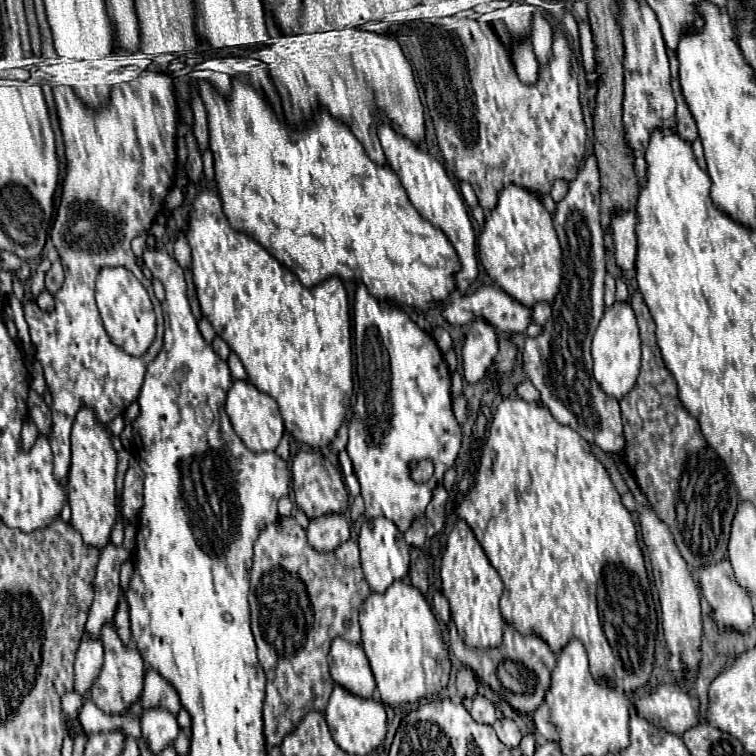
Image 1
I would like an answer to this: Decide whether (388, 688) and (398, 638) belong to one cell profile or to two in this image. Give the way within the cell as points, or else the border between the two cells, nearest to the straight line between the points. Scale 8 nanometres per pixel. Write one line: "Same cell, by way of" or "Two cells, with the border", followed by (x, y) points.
Same cell, by way of (402, 662)

